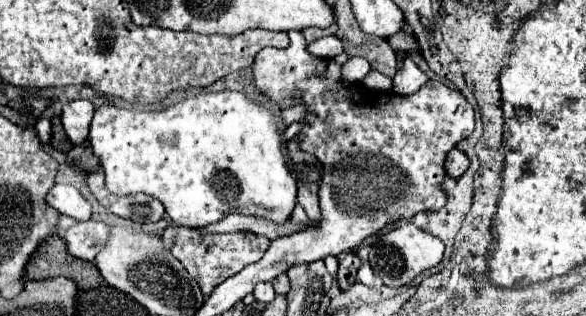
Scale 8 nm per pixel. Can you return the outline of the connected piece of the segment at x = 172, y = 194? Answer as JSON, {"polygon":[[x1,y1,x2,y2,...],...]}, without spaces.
{"polygon":[[241,91,199,93,185,97,161,111,139,111,117,105,101,105,95,109,89,143,93,155,105,171,107,189,115,195,147,193,157,197,173,223,185,227,207,227,231,213,257,215,283,223,295,207,297,185,287,169,281,151,281,129,263,105,257,105]]}

